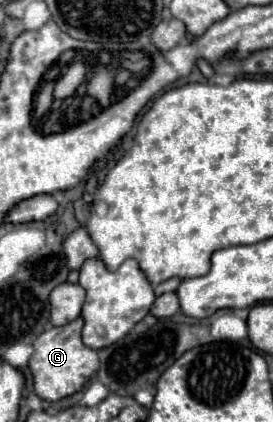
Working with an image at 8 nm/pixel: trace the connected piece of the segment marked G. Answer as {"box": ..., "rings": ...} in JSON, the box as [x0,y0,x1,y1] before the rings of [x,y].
{"box":[29,320,99,402],"rings":[[[77,320],[61,328],[53,326],[53,328],[43,330],[35,338],[33,350],[35,352],[29,358],[29,370],[33,374],[33,388],[37,396],[47,402],[57,402],[57,400],[63,400],[65,396],[79,392],[99,368],[97,352],[93,348],[87,348],[81,342],[81,326]]]}

